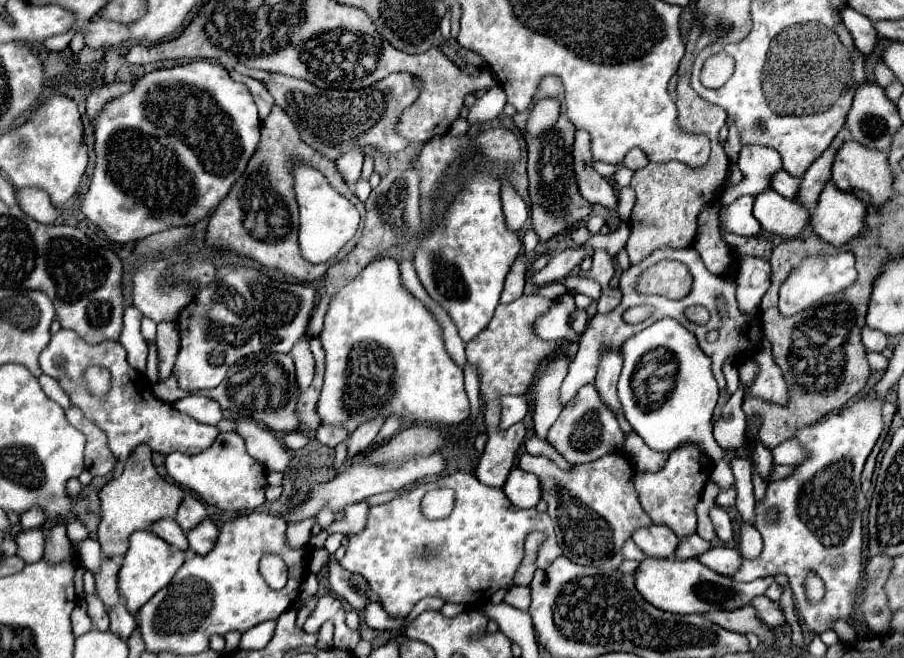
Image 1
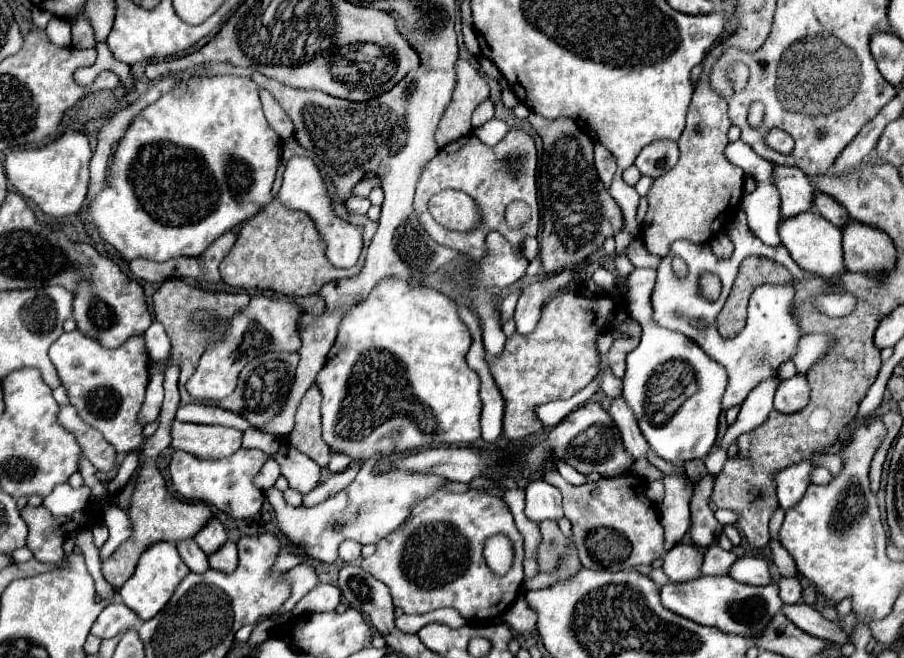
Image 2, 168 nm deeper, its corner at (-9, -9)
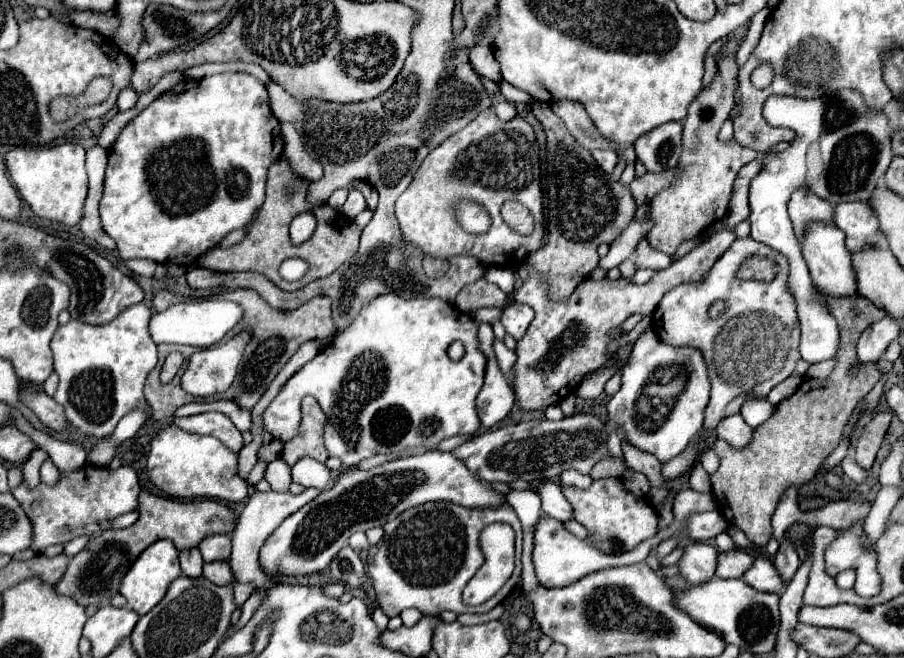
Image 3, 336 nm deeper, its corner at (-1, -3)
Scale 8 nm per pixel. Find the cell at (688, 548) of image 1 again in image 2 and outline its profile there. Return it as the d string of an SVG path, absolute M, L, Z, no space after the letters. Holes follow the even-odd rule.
M713 544L705 552L705 562L703 562L701 570L705 576L727 576L737 558L739 556L735 552L727 552L727 550L719 548L717 544Z

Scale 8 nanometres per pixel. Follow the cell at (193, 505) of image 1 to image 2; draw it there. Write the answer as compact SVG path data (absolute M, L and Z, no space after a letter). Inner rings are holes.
M217 518L209 520L209 524L195 536L195 542L199 544L199 548L205 554L215 554L225 542L227 542L227 534L225 528L221 526L221 522Z

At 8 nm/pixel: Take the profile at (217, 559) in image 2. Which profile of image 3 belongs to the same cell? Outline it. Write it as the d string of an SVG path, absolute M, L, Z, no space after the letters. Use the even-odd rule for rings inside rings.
M217 560L217 562L207 562L203 566L203 576L207 580L213 580L213 584L229 584L233 580L233 572L227 560Z

